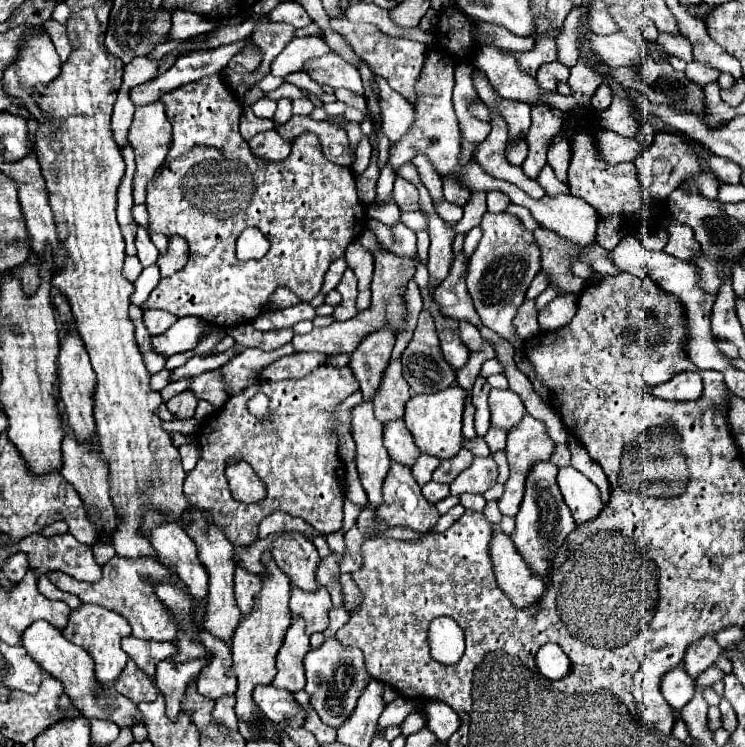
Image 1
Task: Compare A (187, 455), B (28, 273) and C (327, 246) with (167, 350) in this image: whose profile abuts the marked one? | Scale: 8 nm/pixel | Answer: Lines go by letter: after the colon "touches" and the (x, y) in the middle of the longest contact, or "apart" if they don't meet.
A: apart
B: apart
C: touches (195, 316)

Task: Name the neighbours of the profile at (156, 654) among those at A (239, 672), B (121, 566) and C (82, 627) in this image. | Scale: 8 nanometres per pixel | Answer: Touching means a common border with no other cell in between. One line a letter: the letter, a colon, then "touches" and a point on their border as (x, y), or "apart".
A: apart
B: touches (150, 639)
C: touches (122, 648)

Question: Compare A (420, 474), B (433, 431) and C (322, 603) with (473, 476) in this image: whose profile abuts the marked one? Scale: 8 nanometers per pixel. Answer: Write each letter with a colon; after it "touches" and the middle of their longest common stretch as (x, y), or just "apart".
A: apart
B: apart
C: apart

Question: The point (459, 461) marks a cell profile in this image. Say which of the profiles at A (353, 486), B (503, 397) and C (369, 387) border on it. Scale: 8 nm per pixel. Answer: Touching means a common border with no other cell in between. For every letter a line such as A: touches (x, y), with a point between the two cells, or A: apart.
A: apart
B: apart
C: apart

